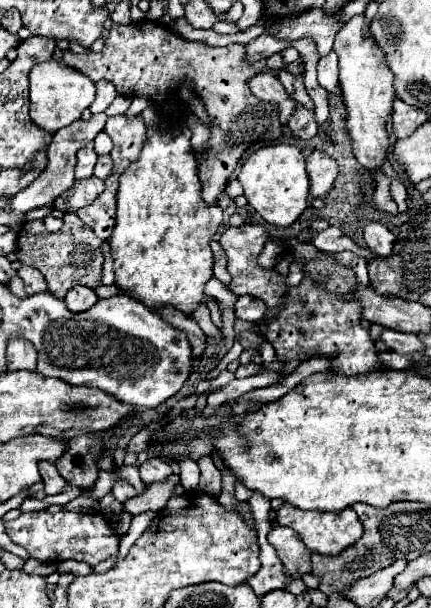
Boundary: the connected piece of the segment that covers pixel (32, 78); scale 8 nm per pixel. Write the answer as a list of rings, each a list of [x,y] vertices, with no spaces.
[[[53,60],[33,66],[29,72],[29,82],[31,82],[29,116],[39,128],[43,128],[49,134],[55,134],[57,130],[79,120],[81,112],[89,108],[95,98],[95,84],[87,76]]]

